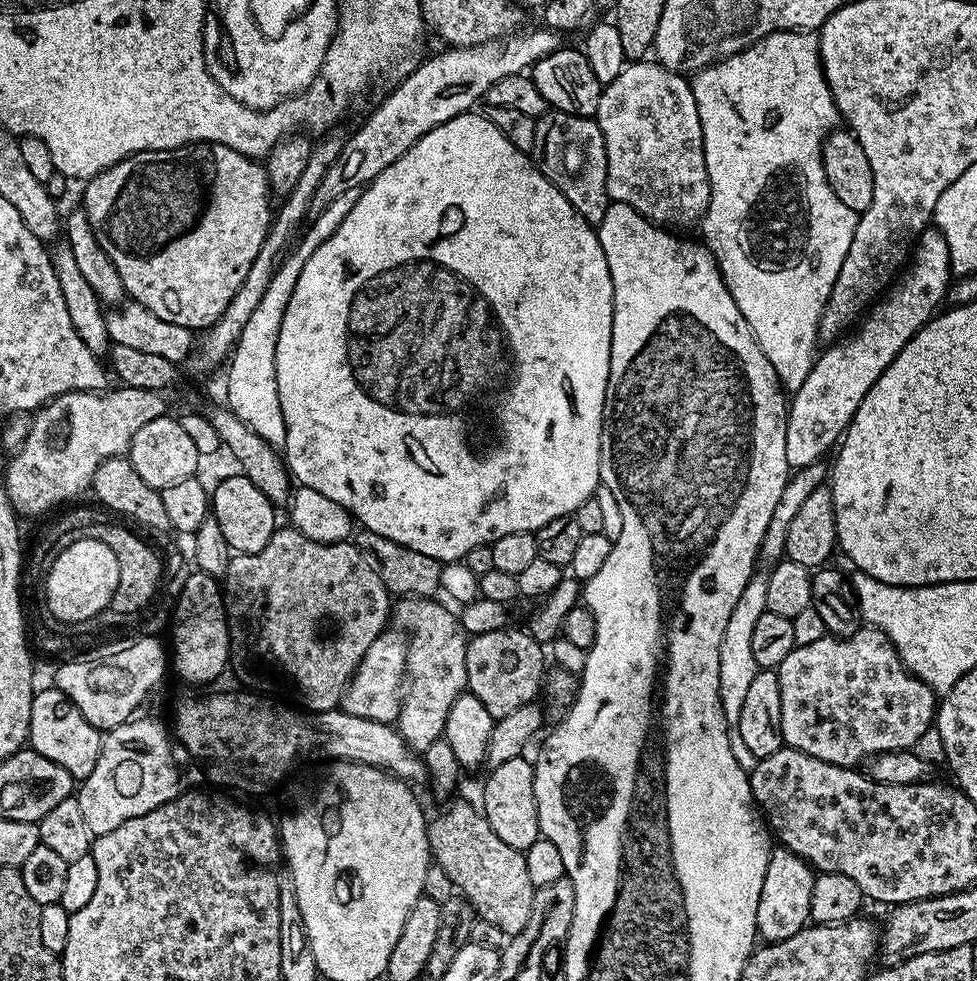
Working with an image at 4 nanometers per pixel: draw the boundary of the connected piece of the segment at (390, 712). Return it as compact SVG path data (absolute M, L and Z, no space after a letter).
M396 630L385 631L378 638L374 638L370 650L366 650L358 670L353 674L348 691L344 693L343 711L383 724L399 721L400 701L406 688L407 671L408 646L405 637Z

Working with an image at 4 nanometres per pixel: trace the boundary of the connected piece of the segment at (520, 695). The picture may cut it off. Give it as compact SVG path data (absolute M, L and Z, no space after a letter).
M507 626L473 636L466 650L467 691L490 710L493 721L506 718L506 714L514 714L518 706L531 704L541 695L546 673L544 656L546 660L542 644L523 627Z

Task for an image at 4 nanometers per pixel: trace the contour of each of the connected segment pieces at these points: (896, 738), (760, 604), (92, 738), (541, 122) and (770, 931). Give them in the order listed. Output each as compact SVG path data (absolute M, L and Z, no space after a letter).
M861 626L858 631L851 636L837 638L831 634L822 637L818 642L810 642L810 646L796 646L796 649L790 654L786 654L784 661L780 663L779 668L775 669L778 678L778 690L782 700L782 738L784 744L789 748L796 748L799 752L810 754L822 762L837 764L839 768L850 768L860 766L873 756L880 756L883 752L902 752L912 750L922 734L933 727L936 719L936 710L938 707L937 693L933 692L930 686L926 686L918 677L911 675L904 663L900 660L900 655L896 652L896 647L888 640L885 632L878 631L871 626Z
M756 574L746 586L746 590L742 590L742 598L738 598L738 606L734 606L734 614L730 614L730 622L726 622L726 634L722 634L720 669L718 670L722 710L726 714L729 727L730 750L734 750L734 758L738 758L738 762L745 766L751 765L754 757L750 754L750 749L746 747L746 742L742 742L742 734L736 727L738 718L742 714L744 691L750 687L754 675L750 650L750 642L754 639L754 622L758 622L758 618L764 611L766 611L766 579L763 575Z
M48 686L35 693L32 697L30 710L30 730L28 731L28 744L44 758L56 762L58 766L68 770L76 782L82 782L94 770L94 762L98 762L100 741L102 733L86 718L82 718L82 710L66 698L54 686Z
M555 110L545 111L536 122L534 150L530 154L536 169L582 214L586 223L599 226L609 206L606 190L606 146L595 119Z
M776 846L766 866L766 878L762 878L762 898L758 898L756 931L761 941L773 944L798 934L810 920L810 894L814 894L817 873L812 865L789 848Z

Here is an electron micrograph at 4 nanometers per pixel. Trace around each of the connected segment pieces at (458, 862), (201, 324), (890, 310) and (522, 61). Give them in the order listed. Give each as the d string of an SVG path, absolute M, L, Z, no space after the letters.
M453 799L445 812L428 820L428 847L432 850L435 863L446 872L453 889L474 906L477 917L498 926L505 937L512 938L528 928L532 920L532 907L537 907L537 889L530 882L530 873L526 871L526 858L521 849L506 846L494 830L490 830L490 822L479 807L467 804L464 800Z
M203 142L191 147L171 148L169 152L135 152L133 156L128 156L114 166L102 170L83 185L82 211L94 230L94 238L98 238L98 246L102 246L106 254L110 254L110 262L114 262L114 270L118 270L118 278L122 278L125 293L135 303L146 306L150 314L158 314L158 318L162 318L165 322L174 322L174 326L207 330L226 310L226 306L230 306L230 298L234 298L238 286L242 286L243 279L248 275L250 266L253 266L263 240L267 237L274 215L274 202L272 206L274 196L268 187L268 174L261 161L259 164L258 161L243 156L241 152L239 147L231 148Z
M929 226L916 241L905 270L867 309L866 315L859 321L855 331L829 343L825 347L828 349L825 352L823 349L817 355L816 359L812 361L810 374L806 374L806 382L802 382L802 386L798 386L798 390L791 397L788 408L788 425L786 426L786 462L789 469L805 468L823 461L825 459L823 456L828 451L831 453L837 447L838 441L848 430L848 423L854 418L858 406L862 406L862 402L868 391L874 386L874 382L878 382L878 378L892 365L895 356L912 341L912 337L937 315L936 307L940 303L942 305L945 303L951 278L951 260L945 236L942 235L939 228Z
M537 26L533 32L524 31L520 30L513 35L505 36L503 40L491 40L473 48L448 46L443 49L445 52L440 52L437 56L430 57L425 64L418 65L365 118L364 125L353 136L349 135L345 139L342 154L338 154L338 158L334 158L334 166L330 166L330 170L326 170L326 178L322 178L322 182L318 182L318 190L314 190L314 198L308 206L309 213L322 213L326 210L326 206L330 206L330 202L334 202L334 198L342 198L342 194L363 189L371 184L374 178L378 178L378 174L382 174L382 170L386 170L386 166L398 162L398 158L402 158L402 154L406 154L406 150L413 148L422 137L430 134L430 130L442 126L442 122L450 122L450 118L454 118L458 114L475 109L476 103L479 100L481 103L487 97L490 86L494 86L494 82L498 82L498 78L527 73L532 65L561 47L561 37L543 26Z

